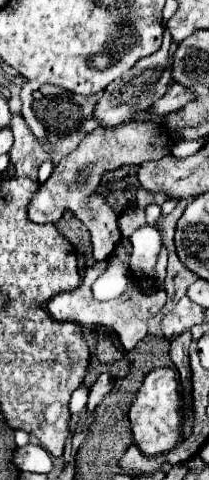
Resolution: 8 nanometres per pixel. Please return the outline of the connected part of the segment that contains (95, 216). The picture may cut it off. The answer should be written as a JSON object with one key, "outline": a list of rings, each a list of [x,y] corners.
{"outline":[[[133,121],[127,125],[121,125],[121,127],[111,127],[111,129],[97,127],[93,133],[85,135],[83,141],[79,143],[79,147],[71,155],[61,159],[59,165],[51,173],[49,181],[75,181],[75,183],[67,185],[71,191],[75,191],[73,207],[67,207],[67,210],[69,209],[76,215],[89,229],[95,261],[107,259],[115,251],[115,247],[121,243],[121,233],[117,231],[117,215],[109,207],[109,203],[101,195],[95,193],[95,189],[97,189],[103,173],[109,169],[117,169],[125,163],[143,165],[147,161],[157,161],[157,159],[165,157],[171,151],[171,141],[165,139],[159,133],[159,129],[161,127],[157,123],[133,123]]]}

